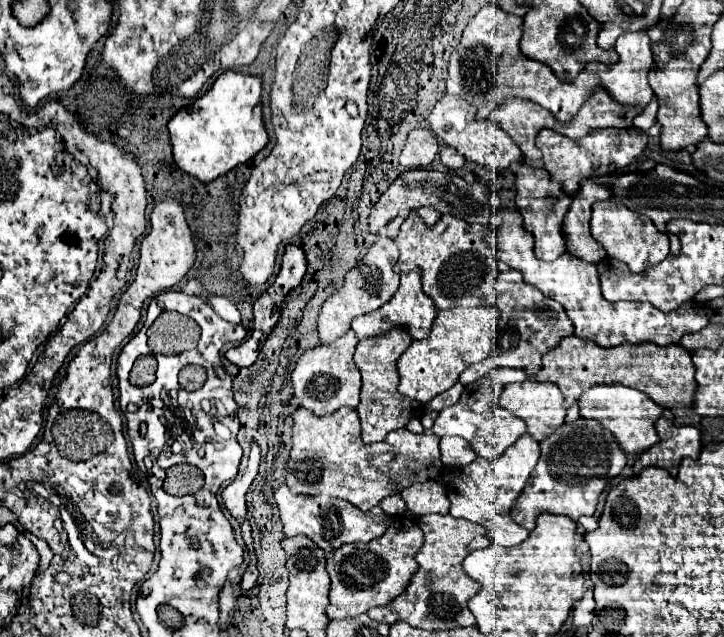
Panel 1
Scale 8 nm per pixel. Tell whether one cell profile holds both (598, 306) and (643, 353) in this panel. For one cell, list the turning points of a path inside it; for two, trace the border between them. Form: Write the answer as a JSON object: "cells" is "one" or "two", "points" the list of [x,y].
{"cells":"two","points":[[574,335],[583,340],[592,340],[592,343],[598,344],[603,348],[612,348],[626,343],[653,343],[658,344],[660,347],[678,344]]}

